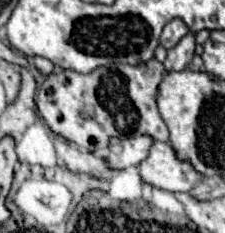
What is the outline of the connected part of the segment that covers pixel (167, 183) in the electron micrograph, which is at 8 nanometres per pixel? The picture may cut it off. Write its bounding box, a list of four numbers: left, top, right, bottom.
[139,141,203,191]

